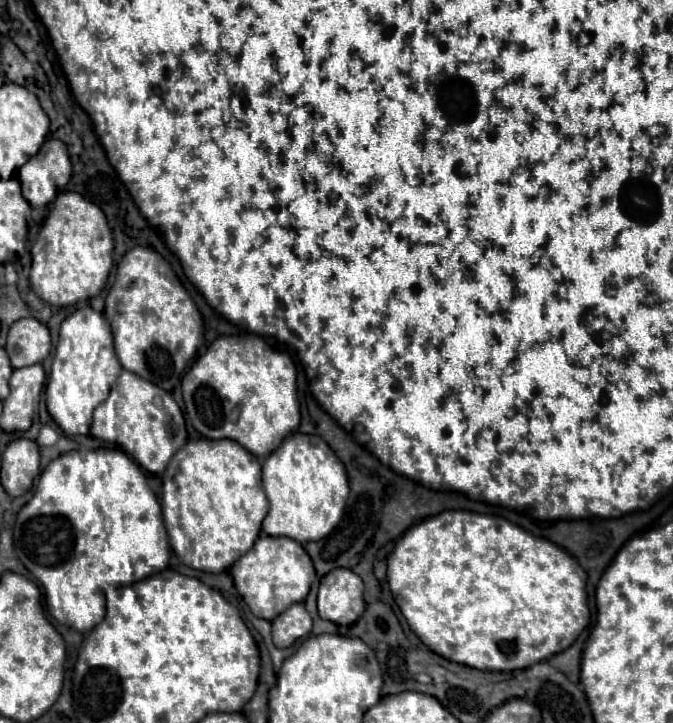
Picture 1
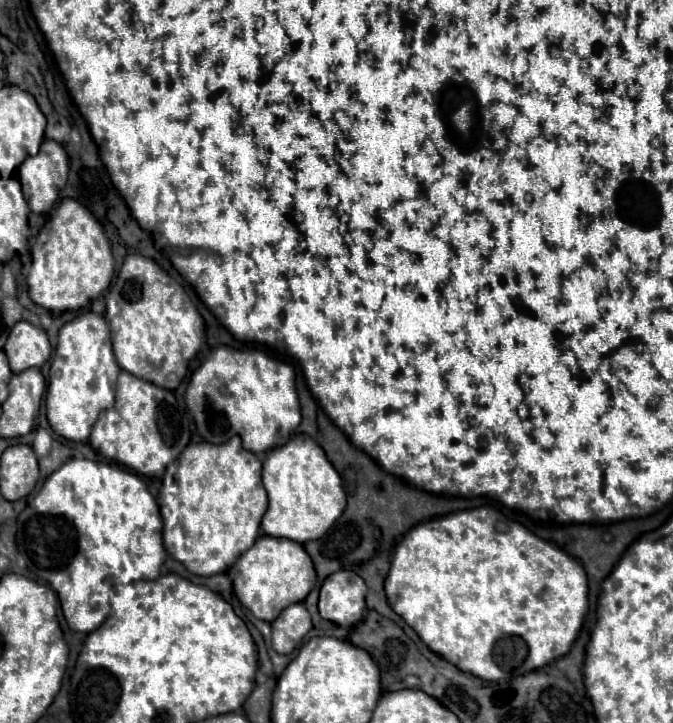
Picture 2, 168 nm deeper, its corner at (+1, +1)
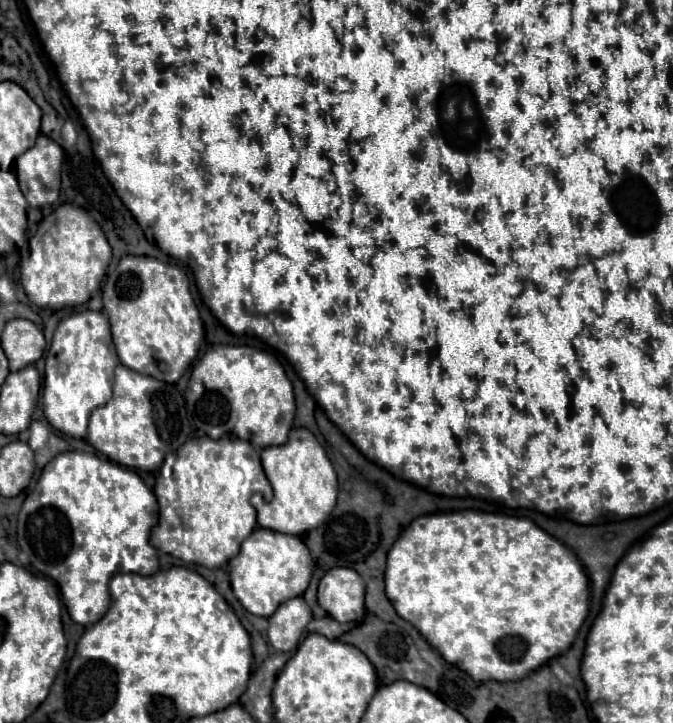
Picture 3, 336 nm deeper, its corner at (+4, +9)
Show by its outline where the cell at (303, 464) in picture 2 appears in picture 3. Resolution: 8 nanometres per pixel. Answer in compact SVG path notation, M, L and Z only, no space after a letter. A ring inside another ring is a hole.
M293 428L287 444L263 448L261 462L273 486L273 500L257 508L258 526L293 536L321 526L337 504L337 476L317 438L305 428Z

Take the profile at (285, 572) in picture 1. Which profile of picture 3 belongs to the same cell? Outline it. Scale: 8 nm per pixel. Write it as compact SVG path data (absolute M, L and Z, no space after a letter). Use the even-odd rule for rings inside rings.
M255 528L253 534L241 544L237 558L229 562L231 588L245 610L255 616L269 618L281 602L303 596L311 580L313 565L313 558L301 538Z

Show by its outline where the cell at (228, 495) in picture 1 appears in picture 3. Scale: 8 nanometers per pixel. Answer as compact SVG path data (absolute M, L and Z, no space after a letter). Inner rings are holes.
M231 432L219 440L213 440L209 436L193 438L185 442L181 450L175 452L173 462L169 456L163 462L163 468L159 472L159 478L155 484L155 496L159 502L159 524L151 530L151 544L157 550L167 552L173 558L179 558L183 562L201 564L207 568L225 566L231 558L239 554L241 542L257 526L257 520L255 520L257 512L255 512L255 506L251 504L251 498L255 494L261 494L263 500L273 498L273 490L261 468L257 448L253 448L245 440L235 438Z

